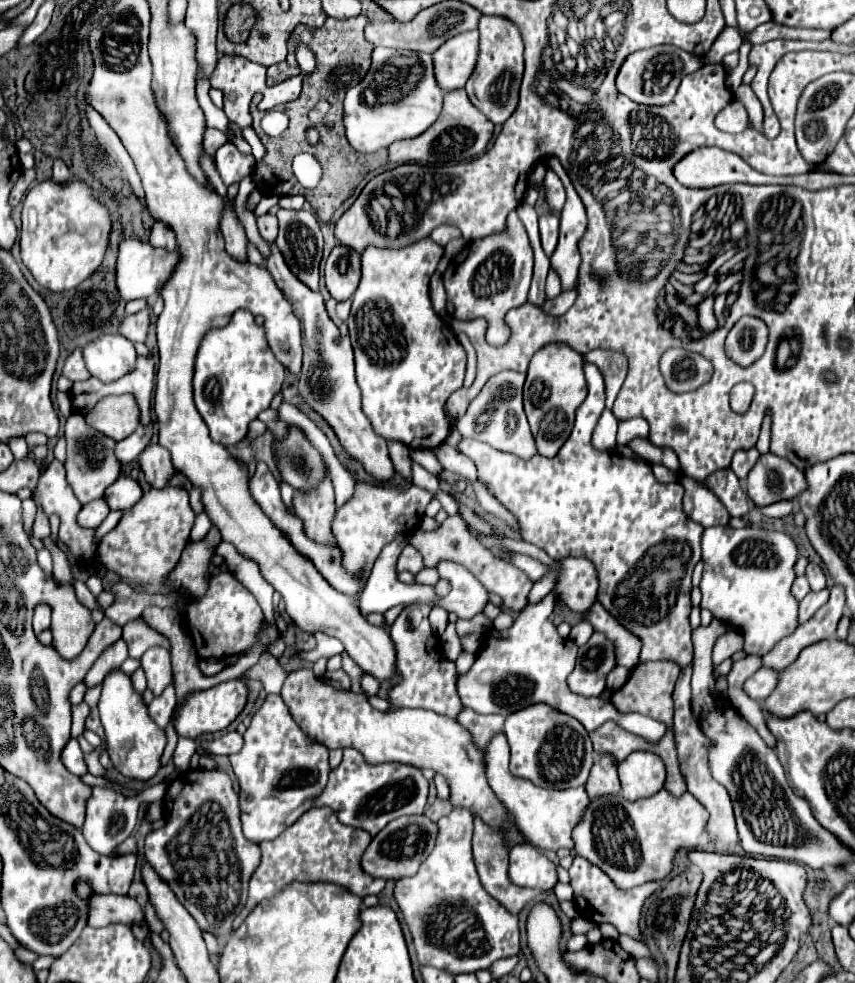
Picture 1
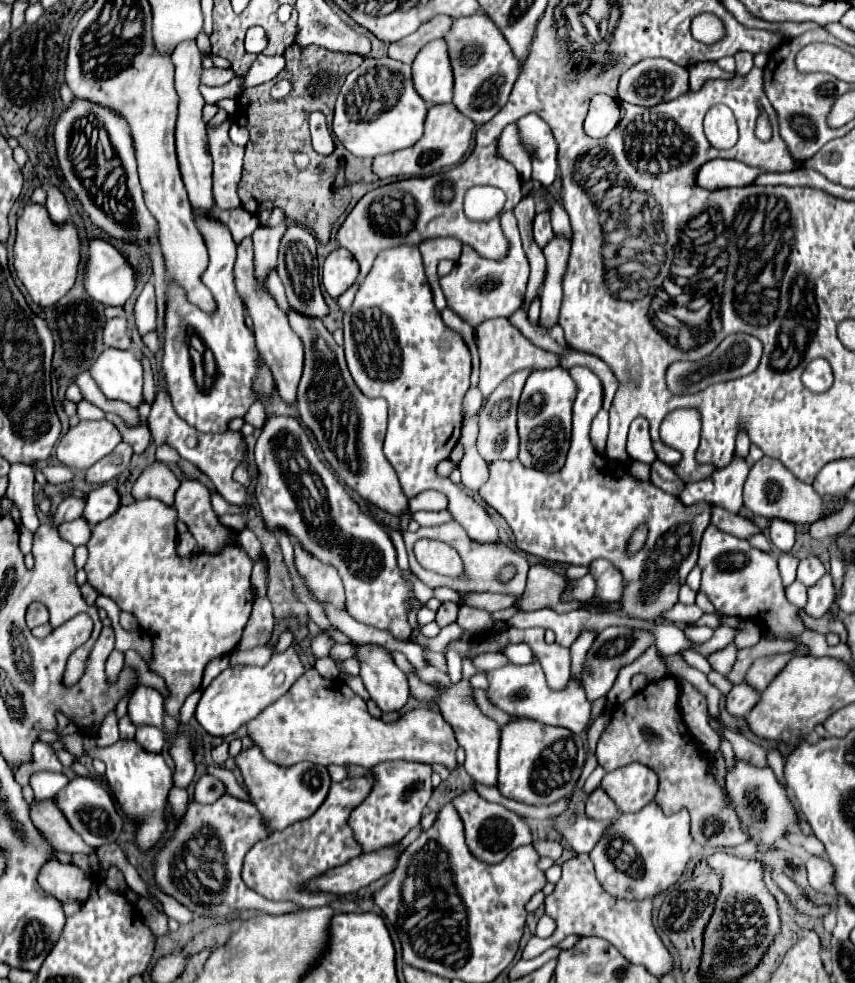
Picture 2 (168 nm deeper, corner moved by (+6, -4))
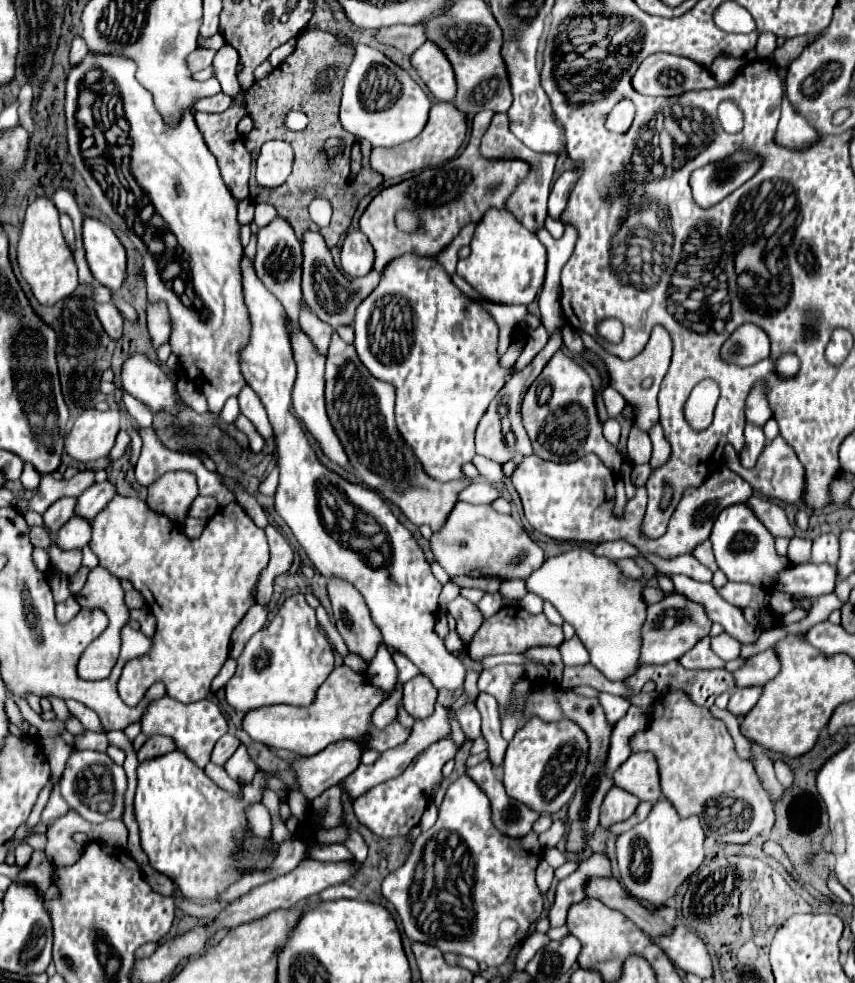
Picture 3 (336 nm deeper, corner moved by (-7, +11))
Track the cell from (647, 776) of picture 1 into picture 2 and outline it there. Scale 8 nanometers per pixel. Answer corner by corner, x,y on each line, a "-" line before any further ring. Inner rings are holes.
629,764
611,774
605,774
601,788
619,806
621,812
639,812
657,792
657,776
647,766

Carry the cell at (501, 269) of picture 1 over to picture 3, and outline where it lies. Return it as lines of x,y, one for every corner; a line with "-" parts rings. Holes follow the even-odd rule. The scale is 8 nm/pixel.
488,209
478,223
472,243
470,257
458,261
456,273
468,281
482,297
498,305
528,305
536,299
546,271
546,249
534,233
524,229
512,213

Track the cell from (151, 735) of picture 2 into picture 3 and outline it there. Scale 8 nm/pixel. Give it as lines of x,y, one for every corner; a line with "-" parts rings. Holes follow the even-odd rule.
156,735
156,737
150,737
142,745
142,749
138,751
138,759
144,761
144,759
150,759
150,757
158,757
158,755
164,755
164,753
168,753
172,749
176,749
176,743
170,737

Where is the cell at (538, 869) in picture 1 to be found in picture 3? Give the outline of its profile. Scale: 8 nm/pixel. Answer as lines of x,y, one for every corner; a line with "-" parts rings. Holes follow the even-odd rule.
462,775
448,787
434,827
422,831
422,835
414,841
406,863
382,881
382,895
396,907
410,941
434,945
442,953
472,957
488,967
500,967
510,957
512,949
524,941
530,925
536,923
542,913
544,901
534,881
542,853
544,849
538,841
538,833
534,831
520,839
498,833
490,821
488,797
476,783
472,783
470,777
-
456,839
460,841
462,849
456,847
-
508,923
514,923
514,931
504,927

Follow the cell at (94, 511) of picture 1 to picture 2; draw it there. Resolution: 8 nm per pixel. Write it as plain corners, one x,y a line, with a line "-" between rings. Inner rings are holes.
79,518
79,520
73,520
73,522
61,524
57,530
59,530
59,536
63,540
67,540
69,544
73,544
77,548
77,546
87,544
87,536
89,536
91,526
83,518

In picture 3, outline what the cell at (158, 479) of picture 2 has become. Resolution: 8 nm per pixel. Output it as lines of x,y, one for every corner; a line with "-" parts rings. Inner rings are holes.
176,471
164,473
164,477
158,477
158,481
148,485
146,501
154,511
168,515
176,523
182,523
196,495
198,495
196,475
188,471

